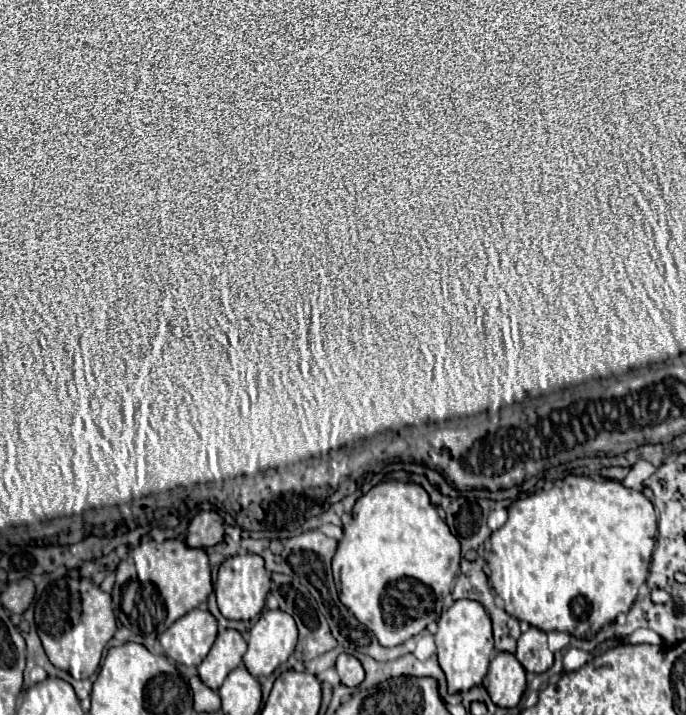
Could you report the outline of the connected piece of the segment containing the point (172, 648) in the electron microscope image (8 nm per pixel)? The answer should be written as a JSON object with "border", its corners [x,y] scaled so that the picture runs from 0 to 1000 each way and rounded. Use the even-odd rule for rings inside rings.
{"border":[[[283,852],[236,885],[245,922],[265,930],[292,930],[315,894],[315,866],[306,855]]]}

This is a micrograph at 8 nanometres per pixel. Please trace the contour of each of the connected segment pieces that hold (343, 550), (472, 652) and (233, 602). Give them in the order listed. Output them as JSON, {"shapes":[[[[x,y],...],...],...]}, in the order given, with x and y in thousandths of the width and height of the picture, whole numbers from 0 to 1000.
{"shapes":[[[[560,673],[560,676],[551,676],[545,678],[536,690],[531,690],[519,706],[516,706],[516,717],[513,717],[516,729],[510,737],[501,740],[501,750],[493,759],[490,776],[487,776],[483,793],[488,818],[494,829],[494,838],[516,857],[516,863],[531,871],[536,880],[542,880],[551,891],[551,897],[560,902],[560,905],[577,905],[583,899],[589,899],[592,894],[609,888],[615,880],[621,880],[621,874],[627,869],[636,869],[638,866],[638,852],[641,852],[641,843],[647,838],[647,832],[653,832],[659,827],[659,813],[662,813],[662,801],[668,799],[671,793],[671,759],[668,754],[656,745],[653,734],[638,723],[636,717],[636,709],[627,703],[627,695],[624,690],[606,678],[606,676],[586,676],[586,673]]],[[[688,838],[662,841],[662,846],[641,860],[638,883],[633,891],[638,905],[638,924],[653,950],[653,969],[671,969],[700,958],[720,913],[717,871],[706,849]]],[[[370,773],[341,776],[341,779],[332,779],[318,796],[312,829],[321,857],[329,866],[353,866],[353,869],[370,866],[385,852],[391,827],[394,827],[394,804],[379,776],[370,776]]]]}

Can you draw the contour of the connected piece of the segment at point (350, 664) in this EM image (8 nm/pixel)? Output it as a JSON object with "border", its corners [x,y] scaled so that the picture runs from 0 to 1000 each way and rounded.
{"border":[[[499,913],[490,924],[490,938],[496,944],[496,952],[507,961],[519,961],[531,952],[531,936],[528,936],[525,924],[516,916]]]}

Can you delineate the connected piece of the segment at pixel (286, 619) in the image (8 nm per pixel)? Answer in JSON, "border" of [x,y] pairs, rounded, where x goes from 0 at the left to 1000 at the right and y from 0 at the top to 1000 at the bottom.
{"border":[[[408,852],[382,855],[373,874],[362,883],[362,910],[356,916],[359,936],[370,944],[394,944],[429,910],[434,880],[429,866]]]}

